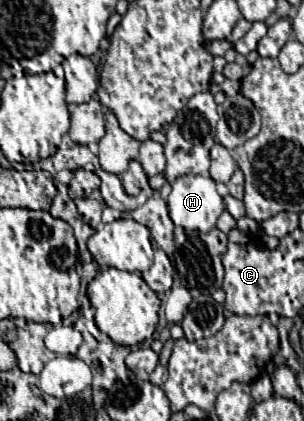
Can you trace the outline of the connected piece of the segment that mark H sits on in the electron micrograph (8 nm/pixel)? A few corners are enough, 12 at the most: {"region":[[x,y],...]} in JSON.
{"region":[[177,179],[167,205],[175,225],[203,233],[225,209],[215,181]]}

